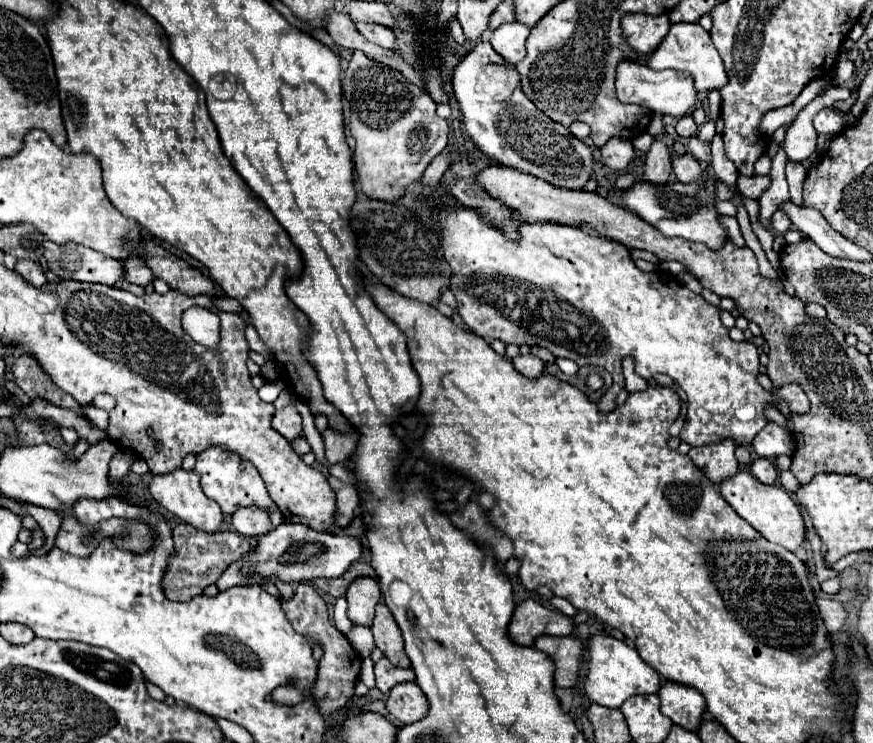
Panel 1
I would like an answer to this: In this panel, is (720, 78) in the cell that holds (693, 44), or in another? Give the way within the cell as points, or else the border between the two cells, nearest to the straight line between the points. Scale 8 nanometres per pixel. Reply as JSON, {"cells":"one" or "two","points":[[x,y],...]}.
{"cells":"one","points":[[717,78]]}

